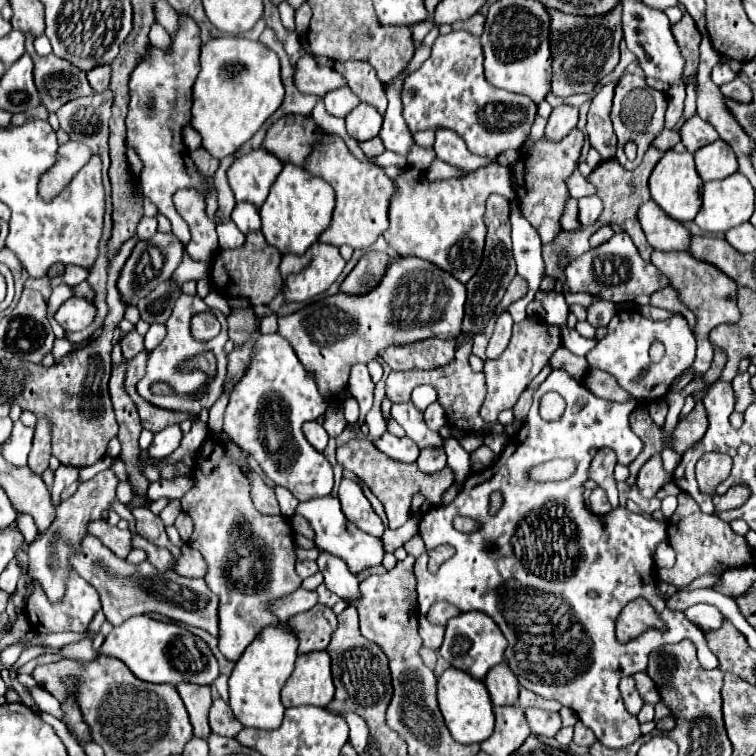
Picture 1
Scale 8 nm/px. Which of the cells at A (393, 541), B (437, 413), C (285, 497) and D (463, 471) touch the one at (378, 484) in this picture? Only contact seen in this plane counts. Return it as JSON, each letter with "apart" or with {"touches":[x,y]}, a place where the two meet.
{"A":{"touches":[400,526]},"B":"apart","C":"apart","D":{"touches":[453,471]}}

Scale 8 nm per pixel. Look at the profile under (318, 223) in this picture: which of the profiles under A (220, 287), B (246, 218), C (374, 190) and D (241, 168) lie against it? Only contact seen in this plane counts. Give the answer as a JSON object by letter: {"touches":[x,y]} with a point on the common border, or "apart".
{"A":{"touches":[269,243]},"B":{"touches":[260,218]},"C":{"touches":[334,195]},"D":{"touches":[272,184]}}

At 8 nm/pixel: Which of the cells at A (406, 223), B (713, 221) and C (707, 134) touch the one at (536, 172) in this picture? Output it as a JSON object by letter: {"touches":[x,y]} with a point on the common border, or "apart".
{"A":{"touches":[511,184]},"B":"apart","C":"apart"}

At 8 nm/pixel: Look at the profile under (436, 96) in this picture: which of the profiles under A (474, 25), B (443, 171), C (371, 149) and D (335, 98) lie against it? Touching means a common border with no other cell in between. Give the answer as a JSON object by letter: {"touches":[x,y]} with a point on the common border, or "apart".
{"A":{"touches":[466,30]},"B":"apart","C":"apart","D":"apart"}

